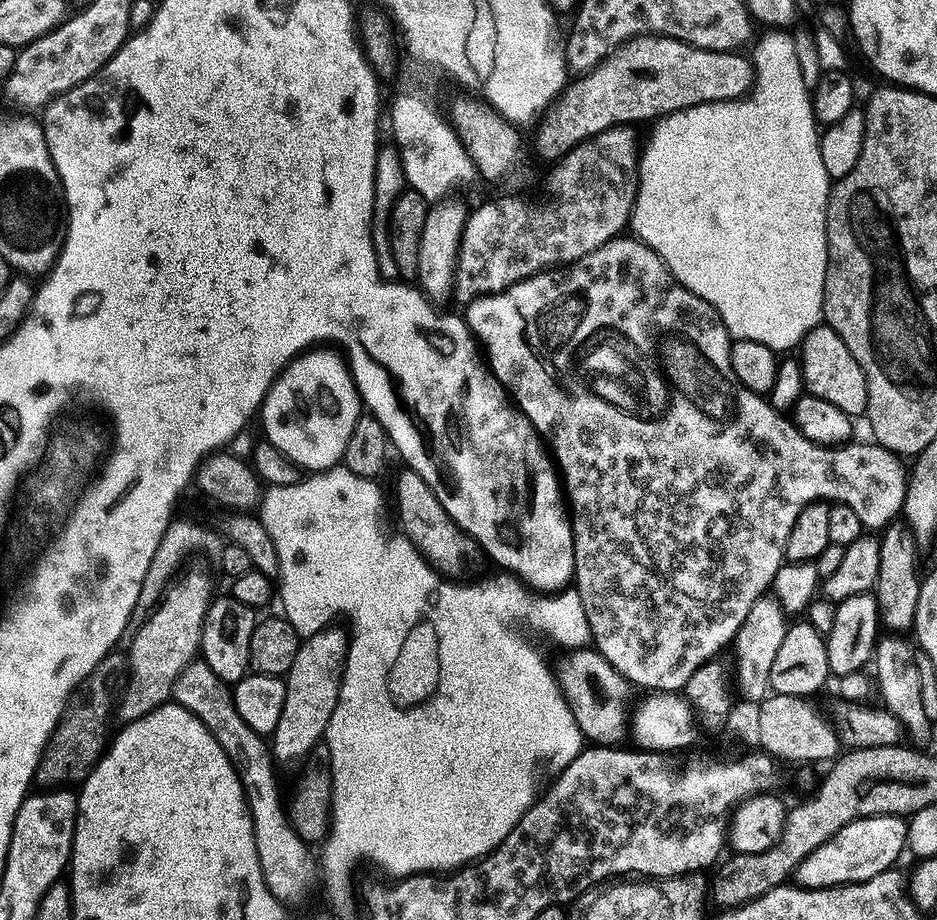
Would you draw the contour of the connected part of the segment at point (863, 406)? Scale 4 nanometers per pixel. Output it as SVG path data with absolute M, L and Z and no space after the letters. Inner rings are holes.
M821 326L805 336L798 352L804 366L804 387L811 395L830 402L830 406L838 406L850 417L863 417L868 411L868 387L866 374L862 374L862 366L854 362L854 354L846 350L846 342L838 338L833 328Z

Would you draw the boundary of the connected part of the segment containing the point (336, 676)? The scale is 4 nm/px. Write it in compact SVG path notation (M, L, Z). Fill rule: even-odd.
M340 626L307 637L301 643L294 666L290 667L286 675L288 689L282 722L278 722L278 730L270 737L272 754L281 765L299 765L327 737L334 710L338 710L349 643L349 633L345 629L343 632Z

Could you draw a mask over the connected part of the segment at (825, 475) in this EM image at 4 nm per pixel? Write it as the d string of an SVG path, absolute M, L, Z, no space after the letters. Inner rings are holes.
M635 238L626 239L612 240L608 245L594 250L592 254L582 258L576 264L570 264L567 267L556 267L547 272L538 273L537 276L530 277L528 280L522 281L520 284L516 284L496 296L478 297L472 304L467 305L466 319L470 330L476 335L483 355L486 357L488 367L492 369L492 375L504 387L504 391L508 393L516 407L524 413L524 417L536 427L536 433L539 434L541 440L550 449L551 455L558 465L558 472L562 477L563 487L566 489L566 500L570 505L570 519L572 521L572 533L574 534L574 554L576 555L574 588L575 591L580 593L582 606L586 606L595 651L603 654L606 662L610 662L610 666L614 666L614 670L618 670L618 674L622 674L628 679L629 684L637 689L645 688L645 693L648 694L680 694L683 693L686 682L690 682L690 678L694 678L694 674L698 674L698 670L702 670L702 666L711 664L713 660L717 659L721 655L720 651L723 648L731 649L733 647L736 636L742 630L743 623L746 622L746 618L750 615L750 610L773 587L775 576L780 568L786 564L788 539L804 508L821 502L827 502L831 505L845 504L854 510L854 514L858 514L858 518L862 518L865 529L874 530L872 528L878 528L878 530L884 530L901 519L910 476L906 468L904 472L905 461L901 457L896 456L893 452L888 452L875 443L869 442L869 444L860 445L856 444L857 442L852 442L847 446L825 446L810 442L797 430L795 423L777 412L765 397L759 396L757 392L751 392L746 386L742 386L738 382L738 376L734 374L734 366L730 366L730 354L734 343L733 337L728 335L728 328L720 321L720 315L717 314L716 309L710 307L701 296L695 296L688 288L683 288L676 281L671 270L664 265L663 258L654 249L647 248L641 240Z

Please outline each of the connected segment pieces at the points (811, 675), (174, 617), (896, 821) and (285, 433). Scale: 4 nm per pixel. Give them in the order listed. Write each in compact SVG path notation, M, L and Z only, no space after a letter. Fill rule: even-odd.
M827 598L815 599L806 611L811 624L793 623L789 627L786 640L779 648L778 658L771 667L769 686L775 695L812 698L808 696L822 691L828 679L833 679L826 636L830 635L836 624L837 610L838 604Z
M204 572L184 574L164 593L132 640L132 653L126 656L130 675L114 714L119 725L140 721L169 703L178 678L201 655L202 630L214 599L212 580Z
M879 816L866 818L846 826L826 846L814 850L810 858L802 862L794 880L799 887L810 890L841 888L847 884L861 884L878 878L883 872L891 872L897 867L900 855L905 855L908 847L908 820L902 816Z
M313 350L292 361L268 392L262 409L263 435L288 463L295 464L305 473L329 472L343 461L346 446L350 446L350 434L354 434L354 426L358 426L361 415L360 392L352 380L352 369L348 367L347 359L336 350Z

